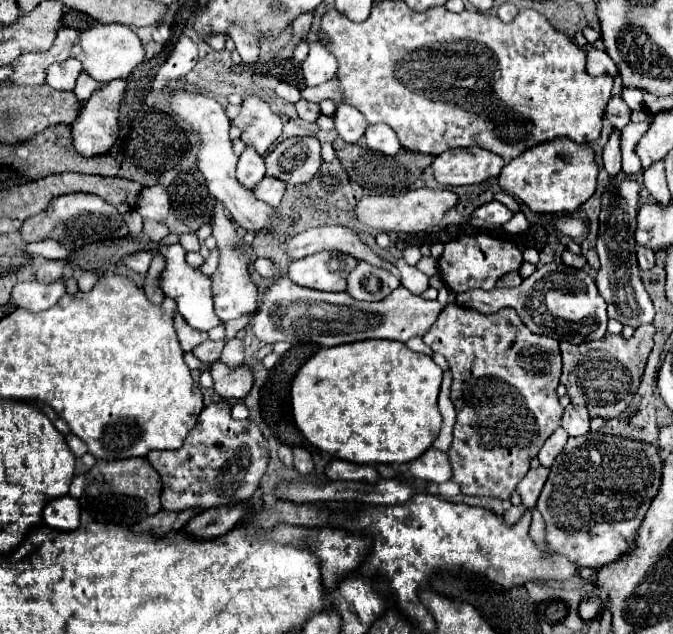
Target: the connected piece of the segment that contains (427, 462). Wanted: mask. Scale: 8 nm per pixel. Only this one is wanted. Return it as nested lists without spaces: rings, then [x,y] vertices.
[[[430,447],[416,461],[400,465],[400,473],[426,481],[426,483],[444,483],[452,477],[452,467],[450,467],[450,459],[444,451]]]

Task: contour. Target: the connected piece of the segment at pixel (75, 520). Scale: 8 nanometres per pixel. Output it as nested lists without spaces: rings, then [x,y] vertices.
[[[70,495],[56,497],[44,507],[44,523],[58,531],[72,531],[80,525],[80,505]]]

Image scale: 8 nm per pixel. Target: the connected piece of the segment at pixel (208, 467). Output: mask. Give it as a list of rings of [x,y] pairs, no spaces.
[[[228,401],[220,403],[210,403],[198,417],[196,427],[190,431],[186,437],[184,445],[178,451],[152,451],[148,453],[148,461],[152,467],[158,471],[162,479],[162,509],[166,511],[182,511],[188,507],[218,507],[218,505],[232,505],[240,499],[250,499],[254,491],[260,487],[260,479],[266,473],[270,459],[270,449],[268,441],[264,439],[262,431],[252,419],[236,421],[230,415],[230,405]]]

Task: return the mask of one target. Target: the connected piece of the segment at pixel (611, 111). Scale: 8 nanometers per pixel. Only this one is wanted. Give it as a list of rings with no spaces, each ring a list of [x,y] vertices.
[[[614,95],[606,105],[606,117],[618,129],[624,129],[630,123],[630,107],[622,101],[620,95]]]

